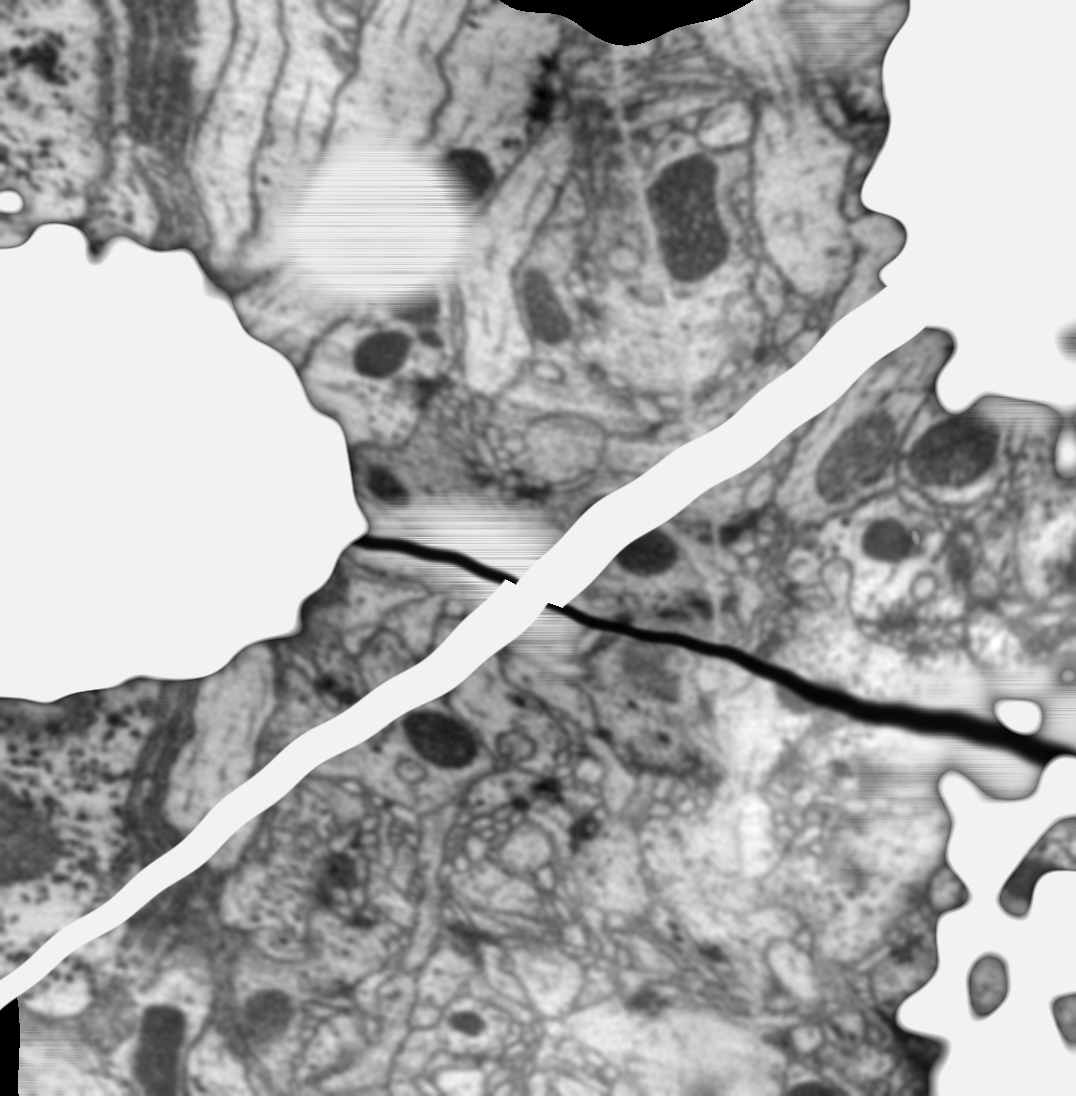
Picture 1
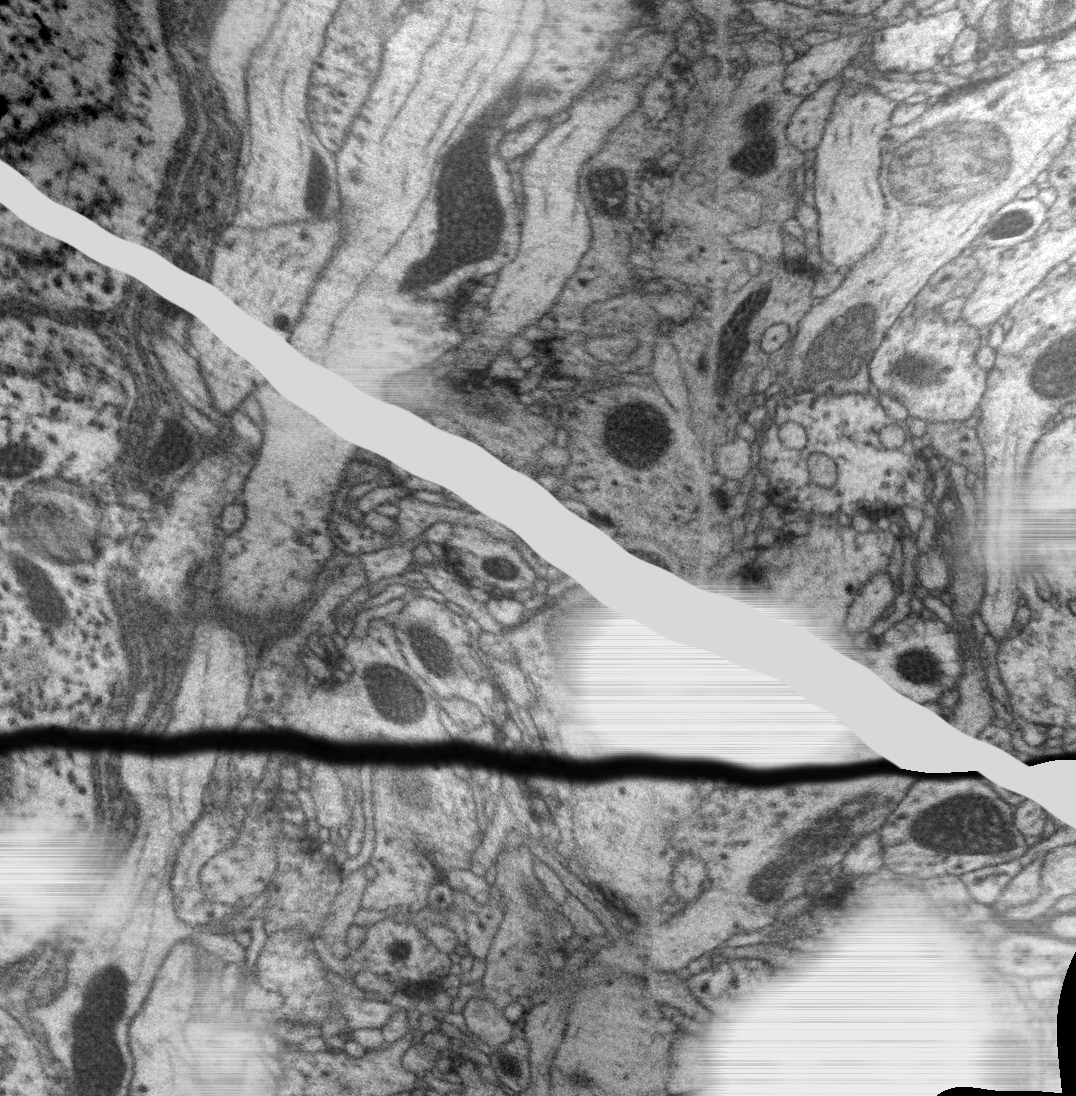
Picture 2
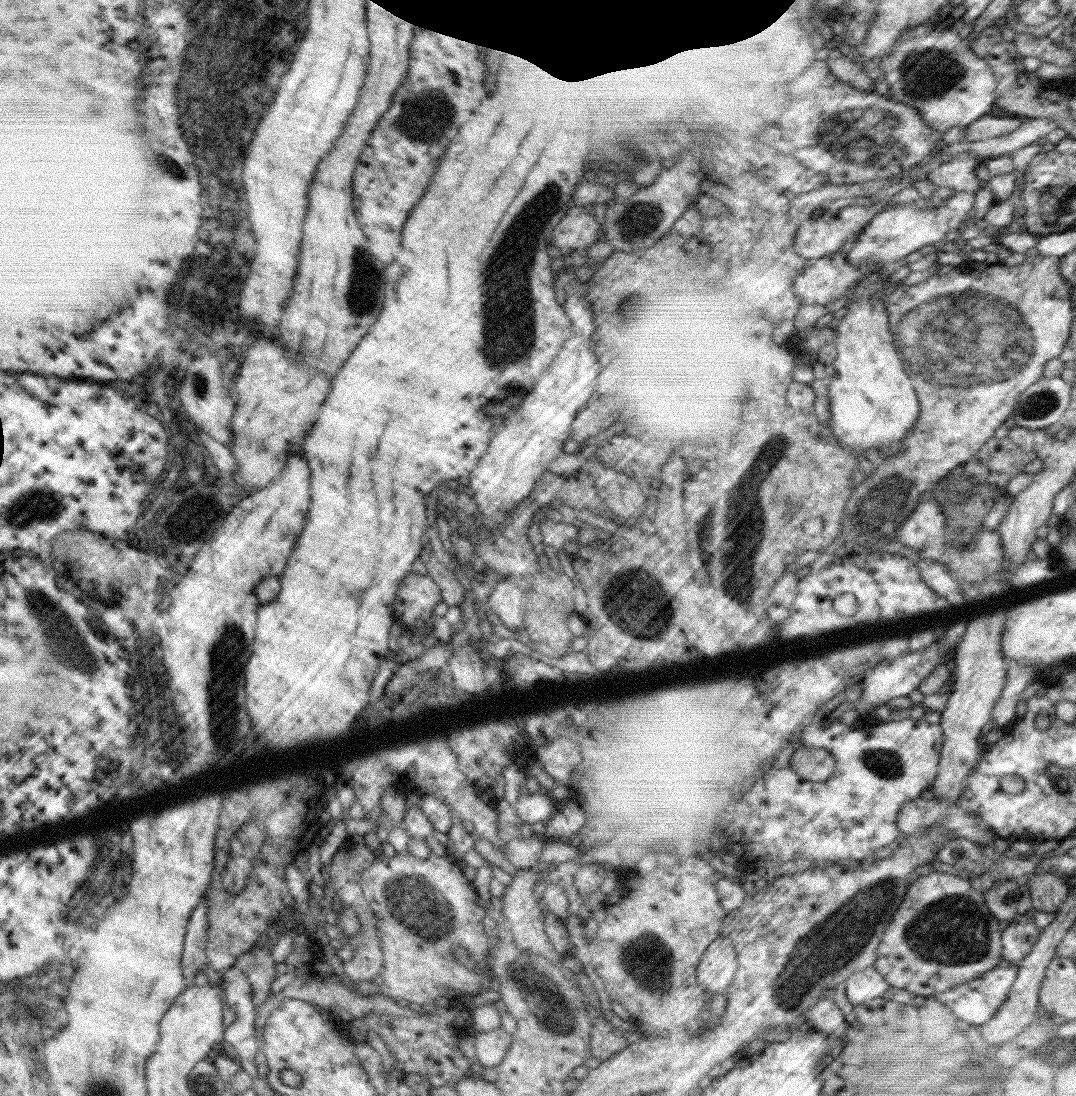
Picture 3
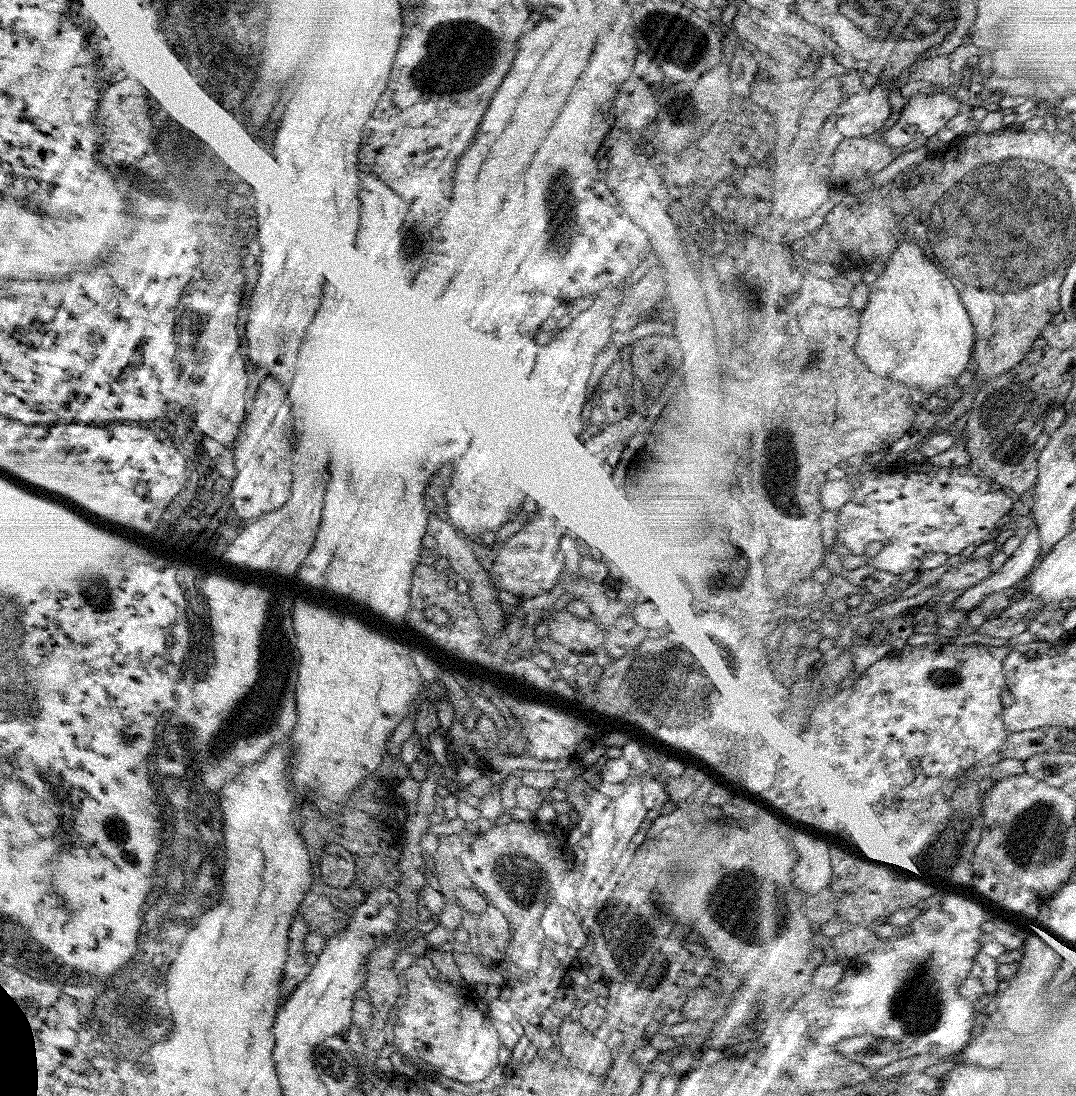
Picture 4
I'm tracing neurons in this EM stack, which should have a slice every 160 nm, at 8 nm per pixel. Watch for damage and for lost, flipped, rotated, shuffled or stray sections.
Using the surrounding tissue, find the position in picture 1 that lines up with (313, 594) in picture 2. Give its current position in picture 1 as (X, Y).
(336, 618)

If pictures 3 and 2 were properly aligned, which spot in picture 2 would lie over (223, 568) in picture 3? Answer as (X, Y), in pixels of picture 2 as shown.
(186, 508)

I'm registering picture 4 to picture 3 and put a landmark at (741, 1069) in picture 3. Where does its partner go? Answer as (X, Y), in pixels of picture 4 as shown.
(851, 988)

